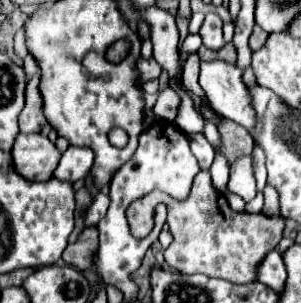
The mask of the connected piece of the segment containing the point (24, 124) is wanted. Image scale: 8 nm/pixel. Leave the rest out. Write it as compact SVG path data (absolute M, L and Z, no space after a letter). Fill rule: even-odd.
M38 74L26 76L26 104L18 116L18 124L22 134L40 132L46 126L46 118L42 116L42 96L38 96Z

